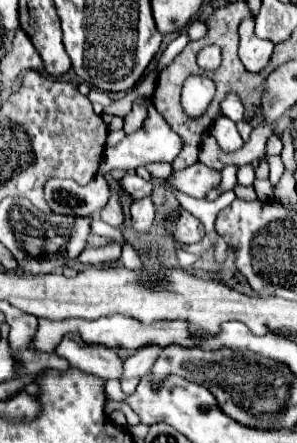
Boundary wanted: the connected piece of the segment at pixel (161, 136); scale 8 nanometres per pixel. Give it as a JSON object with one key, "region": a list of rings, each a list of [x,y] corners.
{"region":[[[150,103],[148,105],[148,117],[144,119],[142,127],[130,135],[126,135],[116,147],[106,147],[102,151],[102,157],[100,157],[100,165],[98,165],[98,171],[96,175],[106,175],[110,173],[112,169],[124,169],[124,171],[134,171],[136,167],[140,165],[146,165],[146,163],[154,163],[154,161],[166,161],[166,163],[172,163],[174,157],[178,155],[180,151],[180,139],[178,135],[170,129],[170,125],[166,123],[166,119],[156,111],[156,107]]]}

